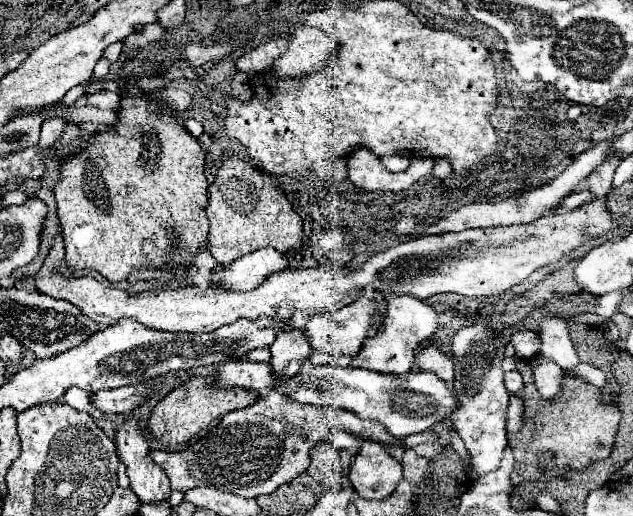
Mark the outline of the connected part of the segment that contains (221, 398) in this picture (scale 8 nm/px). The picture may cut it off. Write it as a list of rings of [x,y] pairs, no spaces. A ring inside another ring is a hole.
[[[197,376],[181,386],[177,386],[173,392],[169,392],[165,398],[161,398],[153,414],[149,418],[149,432],[155,436],[155,440],[169,444],[171,448],[185,446],[195,434],[199,434],[203,428],[207,428],[215,418],[223,416],[231,410],[241,410],[251,404],[255,404],[259,398],[259,392],[249,388],[217,388],[217,384],[211,378]]]

